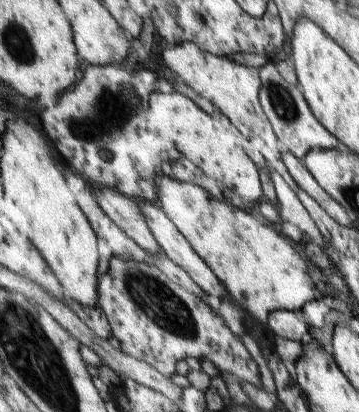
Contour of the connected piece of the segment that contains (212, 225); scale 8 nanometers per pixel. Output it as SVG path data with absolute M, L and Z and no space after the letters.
M162 174L155 179L159 205L178 226L190 245L202 256L208 267L221 279L229 295L260 324L269 328L269 317L278 310L302 310L308 302L314 301L312 281L306 272L306 259L292 245L292 240L280 233L274 224L236 208L230 202L216 199L206 188L192 182L183 182Z

